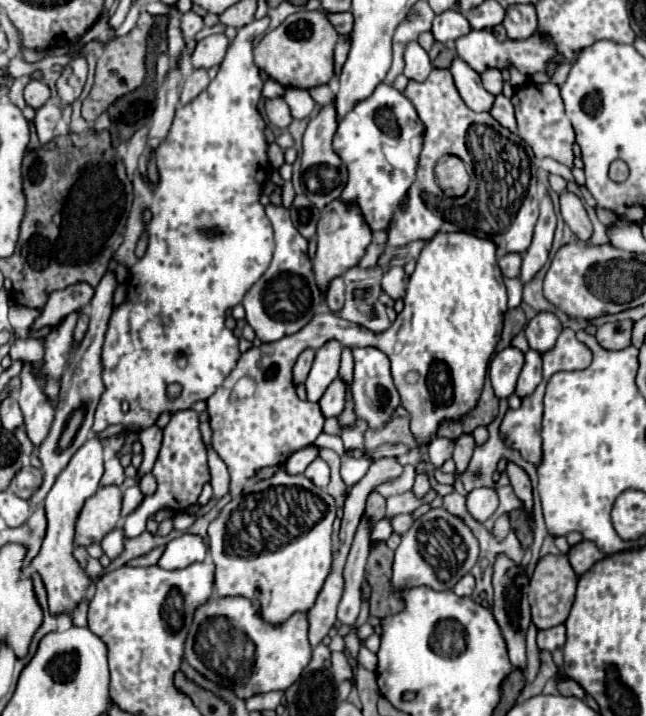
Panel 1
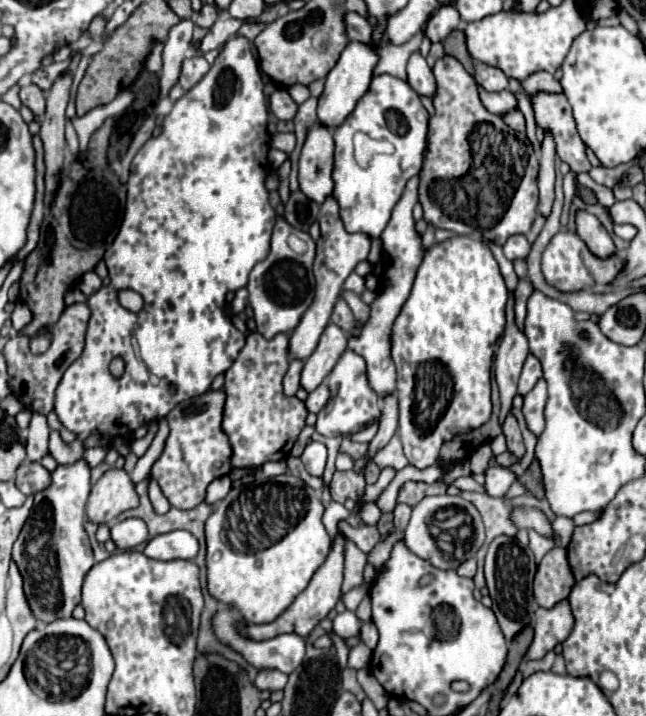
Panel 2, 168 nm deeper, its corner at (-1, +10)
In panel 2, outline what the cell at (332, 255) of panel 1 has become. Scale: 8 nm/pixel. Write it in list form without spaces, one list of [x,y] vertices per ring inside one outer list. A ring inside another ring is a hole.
[[[334,196],[326,198],[326,202],[320,208],[320,216],[318,216],[318,224],[322,230],[322,236],[316,244],[316,260],[314,260],[314,276],[316,276],[316,298],[312,302],[312,306],[304,312],[300,324],[296,326],[296,330],[290,334],[290,356],[292,358],[308,358],[316,346],[318,340],[324,332],[324,328],[330,322],[330,314],[332,308],[342,292],[342,284],[348,278],[348,274],[356,268],[358,262],[368,258],[370,252],[370,236],[368,234],[348,234],[342,218],[340,218],[340,206],[336,202]]]

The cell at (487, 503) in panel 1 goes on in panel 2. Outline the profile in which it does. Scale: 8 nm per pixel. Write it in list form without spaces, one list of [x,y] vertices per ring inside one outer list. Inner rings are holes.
[[[502,466],[488,468],[486,470],[486,482],[484,482],[486,494],[492,498],[502,498],[514,480],[516,480],[516,476]]]

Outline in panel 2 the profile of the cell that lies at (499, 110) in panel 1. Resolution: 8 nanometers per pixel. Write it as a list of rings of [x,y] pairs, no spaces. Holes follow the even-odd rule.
[[[514,108],[514,110],[506,112],[506,114],[502,116],[502,120],[504,120],[504,122],[510,126],[510,128],[524,132],[524,116],[522,116],[522,112],[520,112],[518,108]]]

